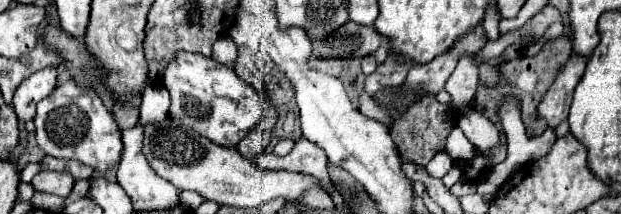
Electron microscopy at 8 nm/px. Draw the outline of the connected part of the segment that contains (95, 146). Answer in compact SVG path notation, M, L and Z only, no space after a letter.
M67 79L37 105L37 115L33 122L39 149L45 155L65 161L75 159L93 167L101 175L115 167L121 159L123 143L113 115L107 111L101 97L91 87L79 87L73 79Z

